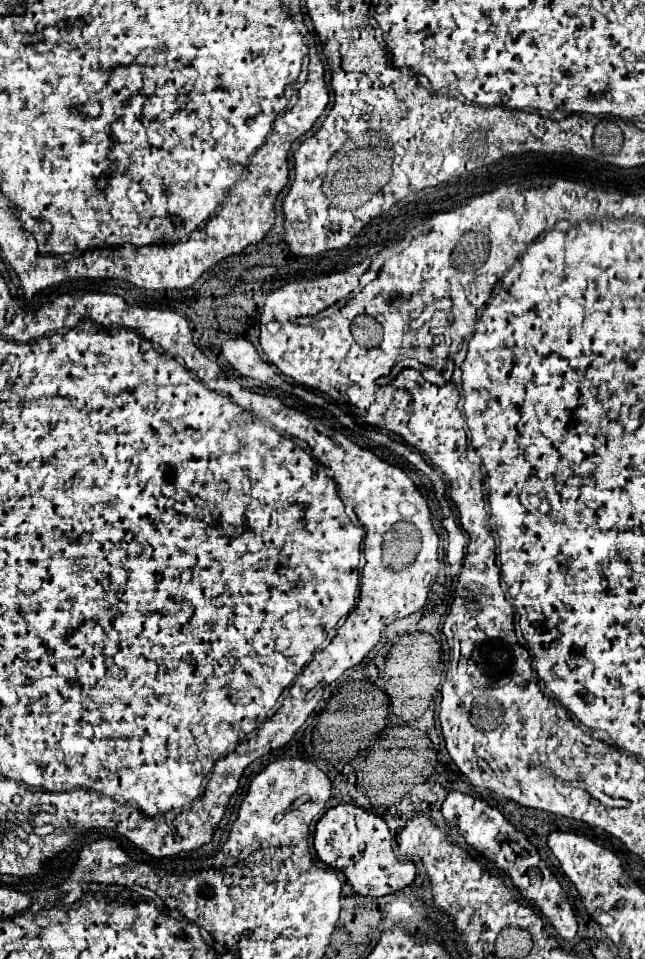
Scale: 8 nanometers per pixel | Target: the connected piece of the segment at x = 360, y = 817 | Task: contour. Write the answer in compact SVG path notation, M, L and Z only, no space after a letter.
M353 803L335 805L319 819L315 831L315 851L325 865L339 869L353 889L365 897L383 897L401 891L415 879L417 871L413 861L401 861L393 853L393 837L387 823L379 815Z

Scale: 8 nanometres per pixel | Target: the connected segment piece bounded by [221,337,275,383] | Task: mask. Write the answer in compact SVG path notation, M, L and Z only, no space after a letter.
M235 337L235 339L223 341L221 353L243 377L257 379L263 383L267 383L275 377L275 369L259 357L253 343L245 337Z

